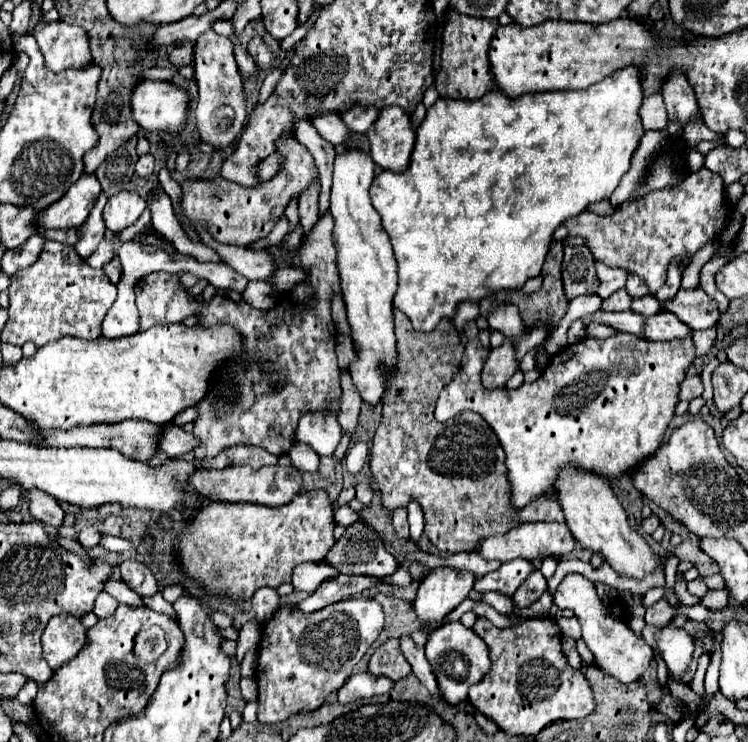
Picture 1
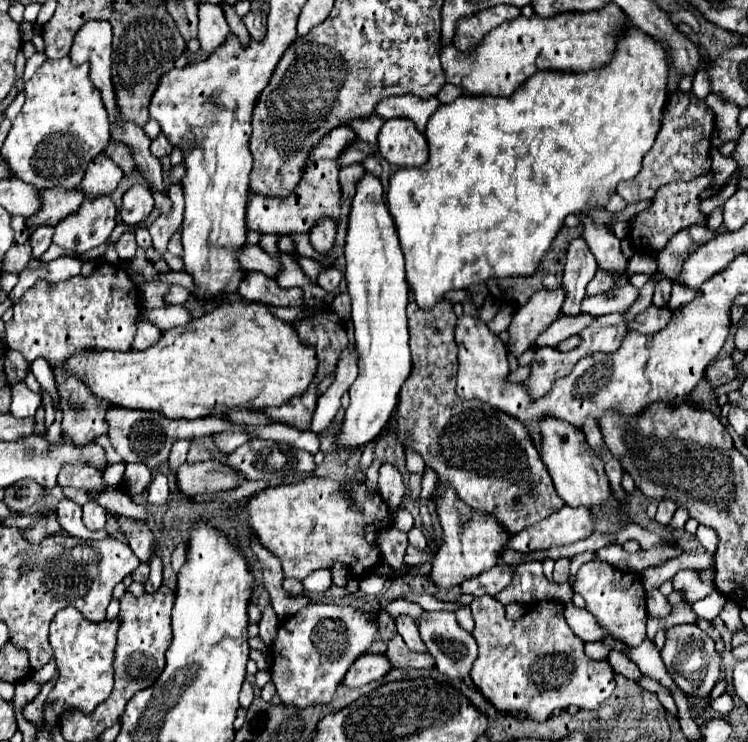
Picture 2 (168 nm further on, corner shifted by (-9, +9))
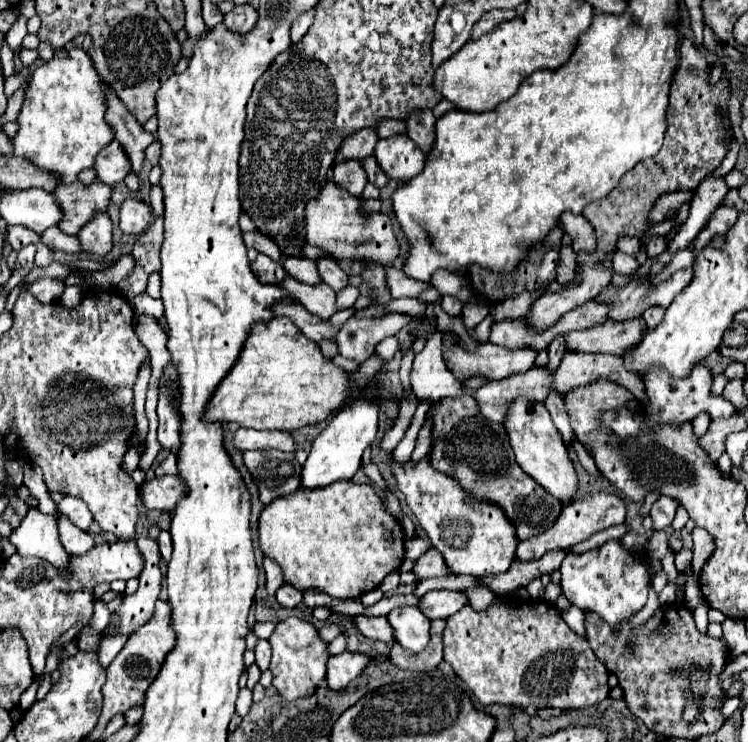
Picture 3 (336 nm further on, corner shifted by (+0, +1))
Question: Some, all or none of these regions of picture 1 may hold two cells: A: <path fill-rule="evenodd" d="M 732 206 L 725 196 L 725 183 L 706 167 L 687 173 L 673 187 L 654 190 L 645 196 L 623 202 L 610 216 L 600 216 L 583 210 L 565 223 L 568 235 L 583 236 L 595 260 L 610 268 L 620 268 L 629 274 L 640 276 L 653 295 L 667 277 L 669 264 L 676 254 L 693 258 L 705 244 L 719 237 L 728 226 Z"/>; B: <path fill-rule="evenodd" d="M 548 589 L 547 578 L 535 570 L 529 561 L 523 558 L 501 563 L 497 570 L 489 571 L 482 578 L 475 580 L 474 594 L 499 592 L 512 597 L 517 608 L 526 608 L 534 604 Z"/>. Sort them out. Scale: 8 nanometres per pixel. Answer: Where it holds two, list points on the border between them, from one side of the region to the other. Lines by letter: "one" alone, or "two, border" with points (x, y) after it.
A: one
B: two, border (534, 569), (519, 584), (511, 596)

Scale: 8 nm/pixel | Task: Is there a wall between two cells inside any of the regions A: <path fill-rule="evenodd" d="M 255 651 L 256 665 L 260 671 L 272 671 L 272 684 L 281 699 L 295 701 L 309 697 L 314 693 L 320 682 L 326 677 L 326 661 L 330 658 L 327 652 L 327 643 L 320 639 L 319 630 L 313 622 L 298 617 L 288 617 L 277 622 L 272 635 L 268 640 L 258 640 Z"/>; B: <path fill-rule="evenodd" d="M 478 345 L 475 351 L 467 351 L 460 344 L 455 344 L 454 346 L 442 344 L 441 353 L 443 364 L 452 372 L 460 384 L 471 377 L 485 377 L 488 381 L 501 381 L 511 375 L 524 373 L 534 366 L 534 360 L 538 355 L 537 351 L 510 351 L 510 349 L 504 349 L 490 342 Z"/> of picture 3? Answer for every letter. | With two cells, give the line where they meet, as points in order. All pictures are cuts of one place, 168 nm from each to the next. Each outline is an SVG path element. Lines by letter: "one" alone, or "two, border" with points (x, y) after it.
A: two, border (267, 640), (270, 646), (269, 668)
B: one

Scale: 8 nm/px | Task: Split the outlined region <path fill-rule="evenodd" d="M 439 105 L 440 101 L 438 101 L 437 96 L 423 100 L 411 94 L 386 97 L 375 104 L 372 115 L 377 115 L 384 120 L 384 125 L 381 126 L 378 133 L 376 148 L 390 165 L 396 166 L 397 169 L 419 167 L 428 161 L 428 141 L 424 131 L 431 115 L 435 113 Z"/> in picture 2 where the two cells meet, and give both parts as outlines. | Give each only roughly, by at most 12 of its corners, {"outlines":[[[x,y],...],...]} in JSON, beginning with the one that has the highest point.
{"outlines":[[[408,94],[386,97],[374,113],[386,120],[411,119],[424,133],[439,108],[437,96],[426,100]],[[411,119],[384,120],[380,155],[396,168],[428,161],[428,141]]]}

